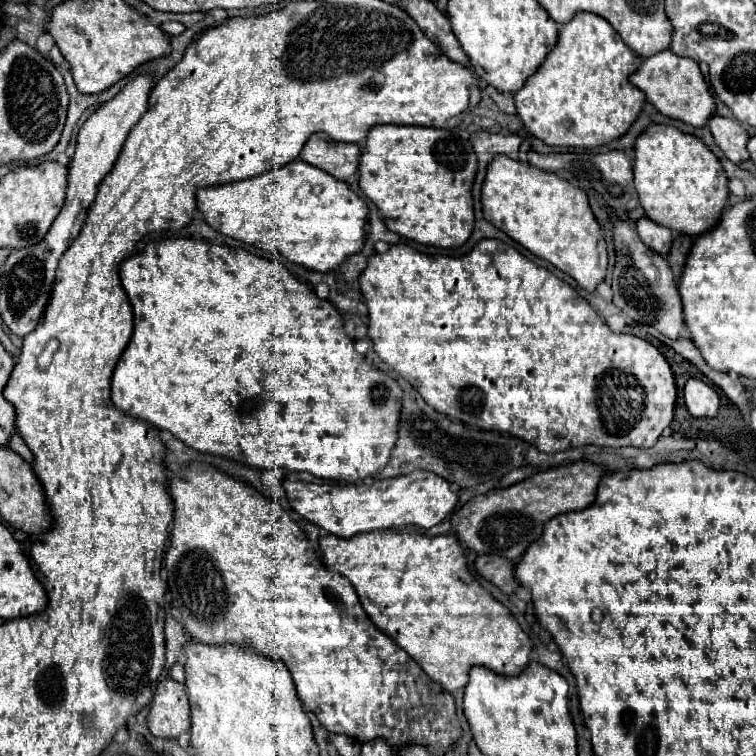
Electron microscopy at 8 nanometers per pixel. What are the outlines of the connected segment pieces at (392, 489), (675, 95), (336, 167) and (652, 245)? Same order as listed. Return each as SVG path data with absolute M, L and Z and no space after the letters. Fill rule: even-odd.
M414 471L406 477L394 477L390 481L376 481L374 485L354 485L342 483L334 487L322 487L304 481L284 481L286 499L290 507L306 521L318 525L326 533L348 539L356 533L374 529L398 528L405 525L434 527L446 519L446 515L456 507L458 495L450 491L450 483L434 473Z
M670 49L660 51L654 57L642 61L638 71L630 77L632 85L644 91L646 99L666 117L684 121L692 127L706 127L710 117L716 113L716 99L710 95L710 89L700 73L700 67L694 59L684 59L674 55Z
M312 137L306 141L300 159L334 175L340 181L346 181L358 171L360 163L360 145L358 143L336 143Z
M644 217L636 223L636 231L648 249L652 249L654 253L660 253L660 255L668 255L668 251L672 247L672 231L650 221L648 217Z

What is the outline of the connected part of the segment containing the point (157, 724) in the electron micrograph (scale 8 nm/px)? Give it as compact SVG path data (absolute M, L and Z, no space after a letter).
M170 677L162 679L156 687L148 727L154 737L176 739L180 733L190 729L190 705L184 683L178 683Z

